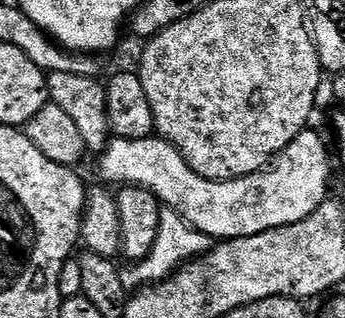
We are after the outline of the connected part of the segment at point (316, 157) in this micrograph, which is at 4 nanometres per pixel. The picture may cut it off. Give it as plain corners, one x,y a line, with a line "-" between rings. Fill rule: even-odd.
312,130
301,132
285,147
280,156
272,161
273,172
262,170
253,172
250,176
241,176
237,180
208,180
195,174
195,170
187,166
183,154
179,154
176,146
169,140
162,140
156,134
134,140
110,139
100,156
101,176
105,180
110,180
105,182
110,185
117,184
116,186
133,185
145,188
153,193
166,209
178,212
192,228
217,242
247,238
251,234
263,234
279,226
303,222
303,218
307,218
319,205
326,203
325,195
329,192
329,152
325,149
320,134

